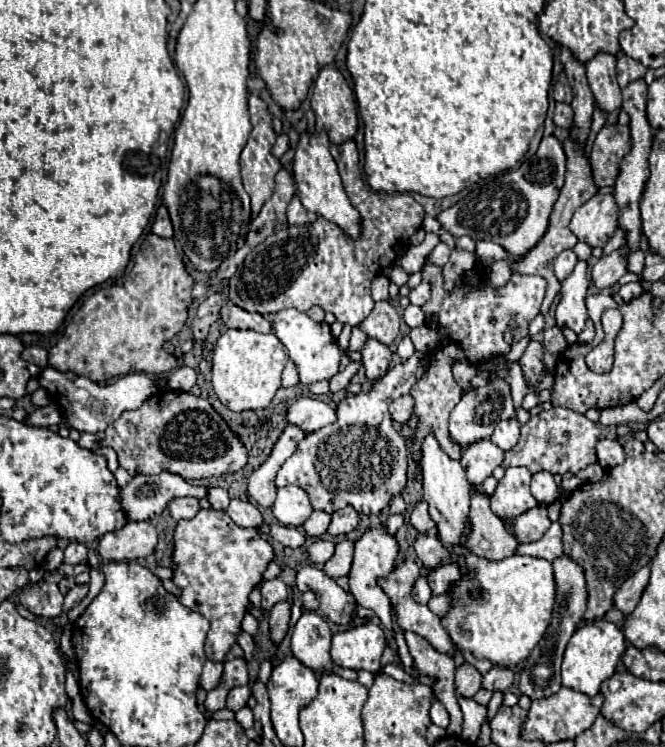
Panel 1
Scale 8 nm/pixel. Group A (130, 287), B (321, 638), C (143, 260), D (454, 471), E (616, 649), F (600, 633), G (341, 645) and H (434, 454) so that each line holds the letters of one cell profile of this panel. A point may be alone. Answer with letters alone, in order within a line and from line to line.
A C
B
D H
E F
G

